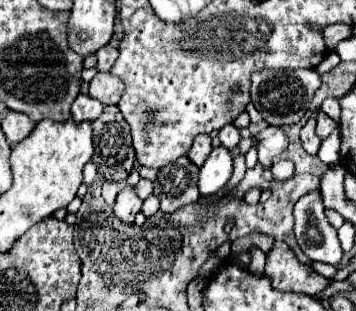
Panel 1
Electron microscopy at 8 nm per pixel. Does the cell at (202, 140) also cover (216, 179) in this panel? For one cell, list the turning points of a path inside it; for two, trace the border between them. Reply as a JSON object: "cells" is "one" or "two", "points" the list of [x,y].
{"cells":"two","points":[[200,167],[205,163],[205,160],[207,160],[209,154],[211,154],[212,148]]}

